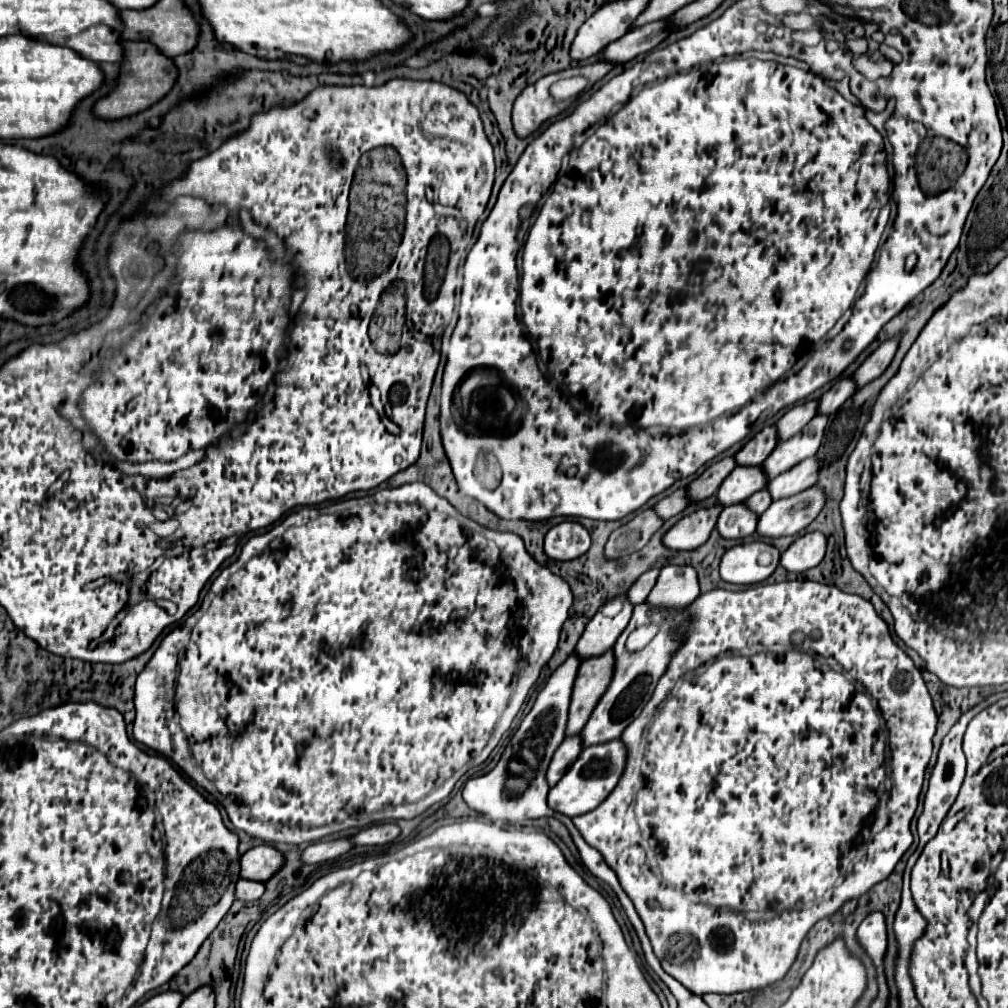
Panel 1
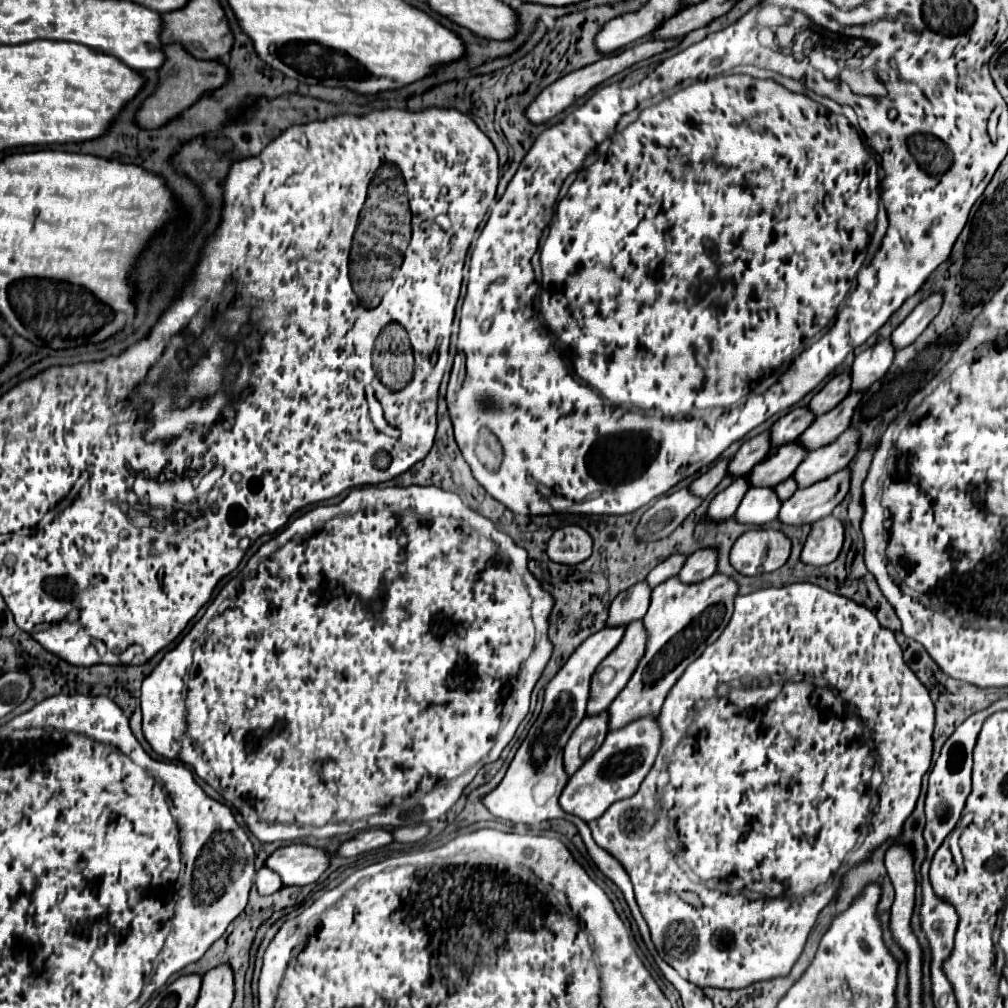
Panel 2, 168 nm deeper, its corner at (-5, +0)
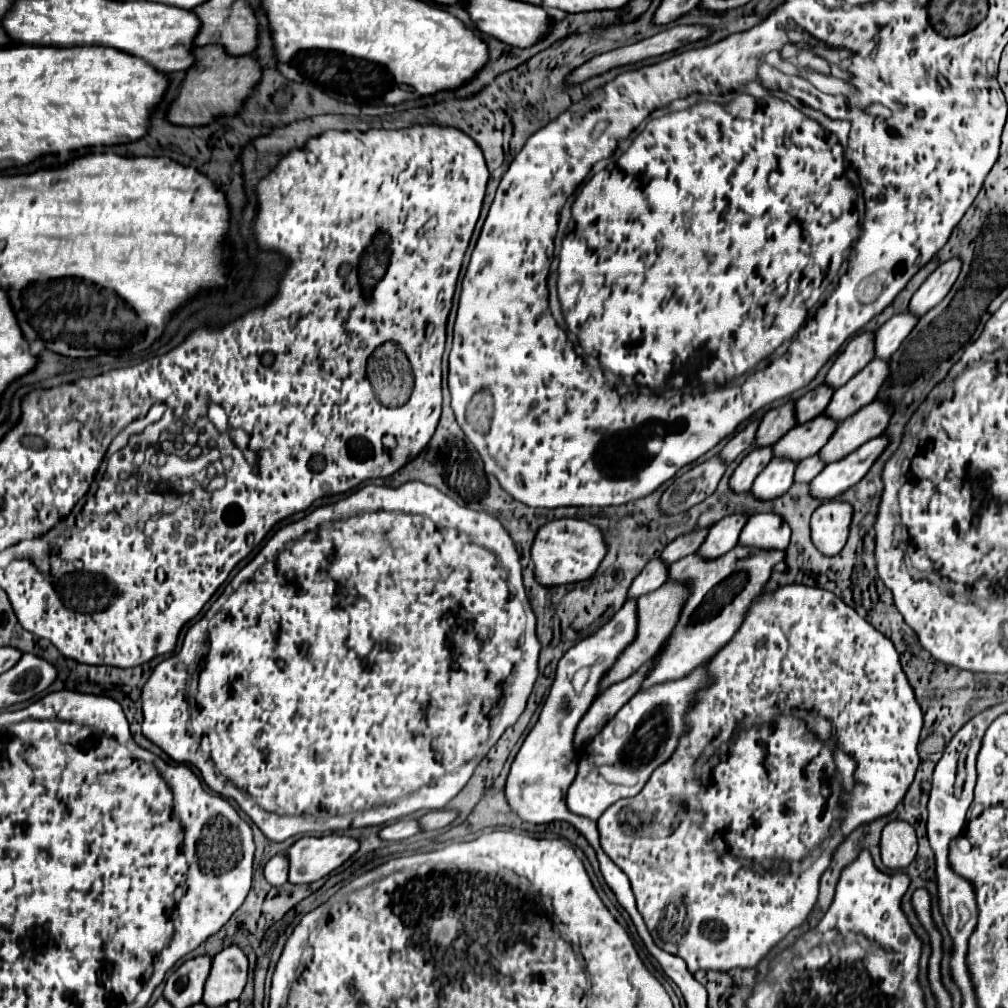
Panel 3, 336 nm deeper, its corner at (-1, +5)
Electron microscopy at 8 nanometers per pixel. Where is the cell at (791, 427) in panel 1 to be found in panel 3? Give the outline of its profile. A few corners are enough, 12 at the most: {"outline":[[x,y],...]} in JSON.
{"outline":[[872,332],[852,338],[834,360],[826,384],[844,386],[874,358]]}

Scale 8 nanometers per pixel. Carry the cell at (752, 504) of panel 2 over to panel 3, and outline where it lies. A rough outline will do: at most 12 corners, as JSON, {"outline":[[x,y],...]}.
{"outline":[[770,462],[750,492],[766,502],[780,498],[792,486],[794,466]]}

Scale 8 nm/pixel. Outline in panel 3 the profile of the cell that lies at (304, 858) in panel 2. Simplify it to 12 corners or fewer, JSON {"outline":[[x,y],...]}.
{"outline":[[304,836],[288,850],[288,882],[310,884],[358,850],[348,836]]}

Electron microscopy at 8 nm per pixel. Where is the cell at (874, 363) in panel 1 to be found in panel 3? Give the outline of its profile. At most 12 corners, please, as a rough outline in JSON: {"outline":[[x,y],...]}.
{"outline":[[962,262],[940,264],[910,300],[910,314],[924,316],[958,278]]}

